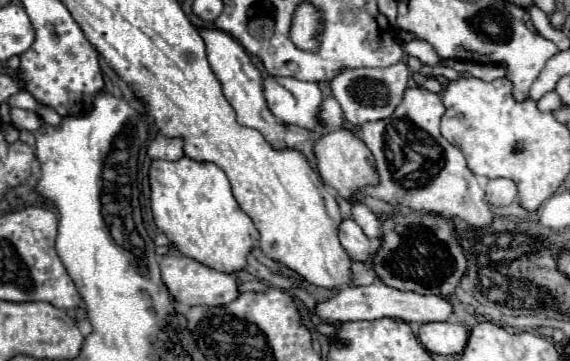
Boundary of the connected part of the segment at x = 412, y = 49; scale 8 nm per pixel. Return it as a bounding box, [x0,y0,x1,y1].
[403,39,441,65]

